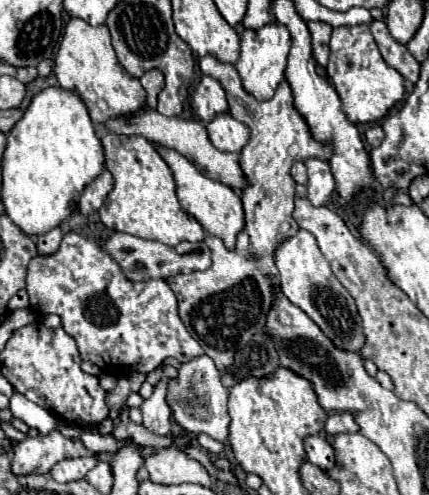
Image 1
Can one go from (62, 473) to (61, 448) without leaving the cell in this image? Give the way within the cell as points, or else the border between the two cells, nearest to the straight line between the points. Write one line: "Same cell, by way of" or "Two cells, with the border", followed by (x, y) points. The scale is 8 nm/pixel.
Two cells, with the border (50, 473), (51, 469), (57, 463), (59, 463), (59, 461), (64, 461), (68, 458), (74, 459), (81, 457), (92, 457), (95, 455)

